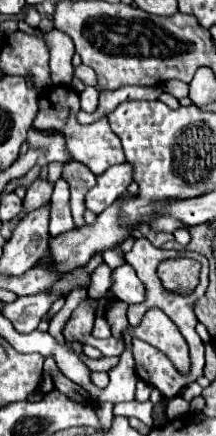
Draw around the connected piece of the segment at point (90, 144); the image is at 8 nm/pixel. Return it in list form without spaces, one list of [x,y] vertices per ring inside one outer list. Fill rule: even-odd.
[[[52,85],[52,87],[44,89],[40,93],[40,103],[38,105],[40,105],[40,109],[38,109],[38,115],[32,123],[32,129],[60,133],[66,139],[66,151],[70,153],[70,157],[76,159],[76,161],[82,161],[86,167],[90,167],[90,171],[94,175],[102,175],[108,167],[126,161],[120,139],[110,131],[110,125],[108,125],[106,117],[100,117],[98,121],[94,121],[90,125],[78,123],[76,115],[82,111],[82,107],[80,107],[80,95],[72,87]]]

